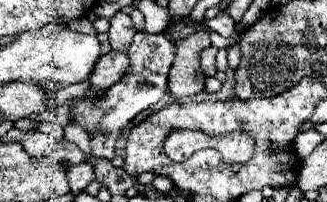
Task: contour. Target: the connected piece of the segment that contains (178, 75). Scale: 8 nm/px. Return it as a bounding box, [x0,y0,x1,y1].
[168,30,210,100]

